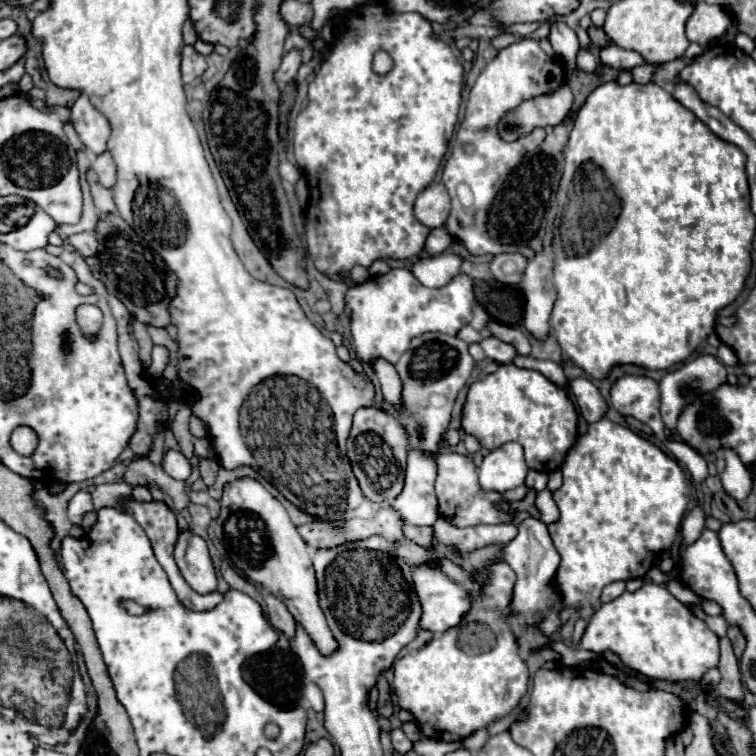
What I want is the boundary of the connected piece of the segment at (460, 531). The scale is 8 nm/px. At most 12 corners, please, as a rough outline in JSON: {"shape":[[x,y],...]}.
{"shape":[[438,520],[434,536],[458,552],[508,544],[516,524],[454,528]]}

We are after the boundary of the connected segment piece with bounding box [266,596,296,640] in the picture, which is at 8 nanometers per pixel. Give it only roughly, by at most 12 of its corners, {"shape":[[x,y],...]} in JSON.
{"shape":[[276,596],[266,598],[272,626],[292,640],[296,624],[286,604]]}

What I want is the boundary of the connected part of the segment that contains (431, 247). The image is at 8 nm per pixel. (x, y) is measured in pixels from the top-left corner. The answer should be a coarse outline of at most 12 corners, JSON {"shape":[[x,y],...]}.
{"shape":[[446,226],[430,230],[424,250],[430,256],[442,254],[452,236]]}

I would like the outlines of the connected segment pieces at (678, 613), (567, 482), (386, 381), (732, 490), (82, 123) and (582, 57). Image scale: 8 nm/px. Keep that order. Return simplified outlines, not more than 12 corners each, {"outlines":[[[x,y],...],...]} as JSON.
{"outlines":[[[648,582],[592,614],[580,648],[700,680],[716,634]],[[608,418],[564,458],[548,526],[564,604],[642,578],[690,482]],[[374,360],[382,396],[402,410],[402,380],[386,360]],[[722,448],[726,470],[720,474],[722,488],[736,500],[752,490],[746,466]],[[86,94],[72,104],[72,126],[94,154],[106,152],[110,124]],[[580,50],[578,68],[594,72],[598,60],[588,50]]]}

